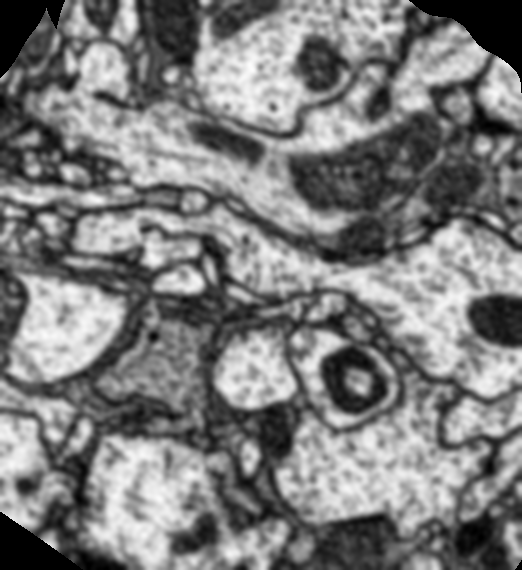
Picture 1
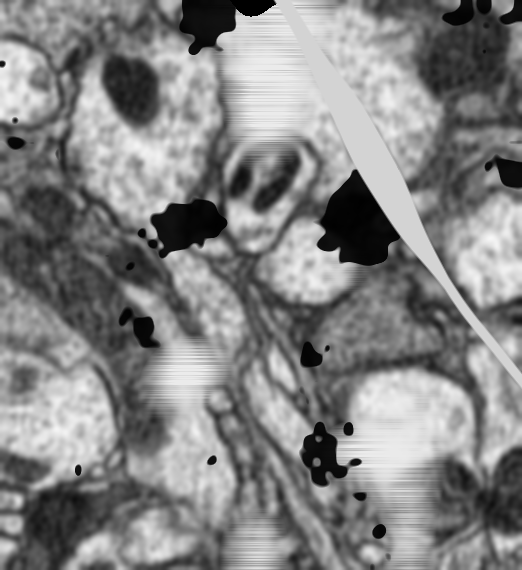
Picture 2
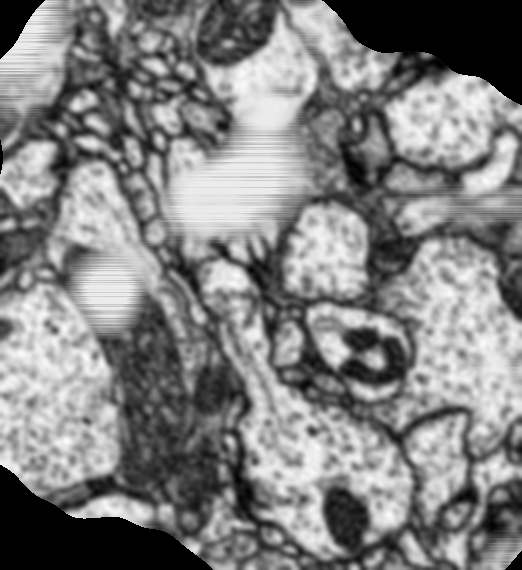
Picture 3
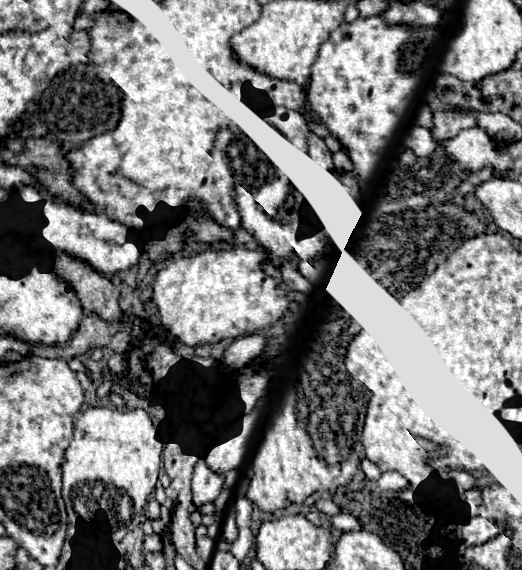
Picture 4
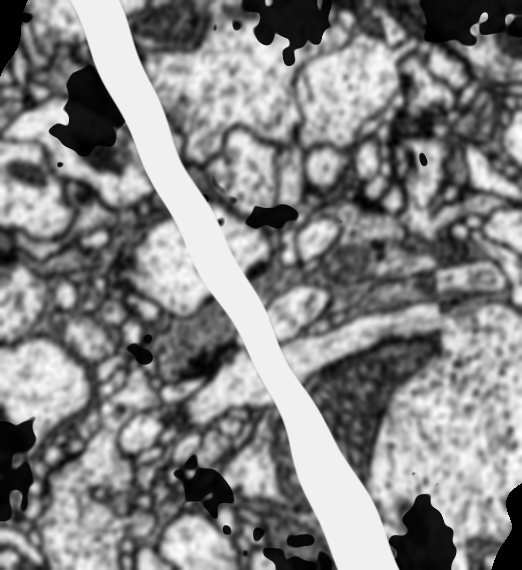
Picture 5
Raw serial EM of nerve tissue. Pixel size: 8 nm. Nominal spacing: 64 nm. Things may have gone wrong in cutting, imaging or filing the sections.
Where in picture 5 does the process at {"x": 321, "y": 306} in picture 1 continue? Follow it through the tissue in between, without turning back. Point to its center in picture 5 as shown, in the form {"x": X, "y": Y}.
{"x": 316, "y": 239}

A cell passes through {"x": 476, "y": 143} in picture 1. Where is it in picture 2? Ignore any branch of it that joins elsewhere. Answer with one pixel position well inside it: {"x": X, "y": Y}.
{"x": 0, "y": 204}

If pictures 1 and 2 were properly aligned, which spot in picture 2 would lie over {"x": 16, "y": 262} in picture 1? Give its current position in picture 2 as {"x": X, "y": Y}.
{"x": 377, "y": 510}

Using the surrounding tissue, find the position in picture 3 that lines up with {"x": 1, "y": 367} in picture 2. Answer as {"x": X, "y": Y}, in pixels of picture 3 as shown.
{"x": 51, "y": 437}

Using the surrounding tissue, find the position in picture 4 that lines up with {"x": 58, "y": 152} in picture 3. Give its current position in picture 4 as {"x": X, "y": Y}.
{"x": 271, "y": 543}

